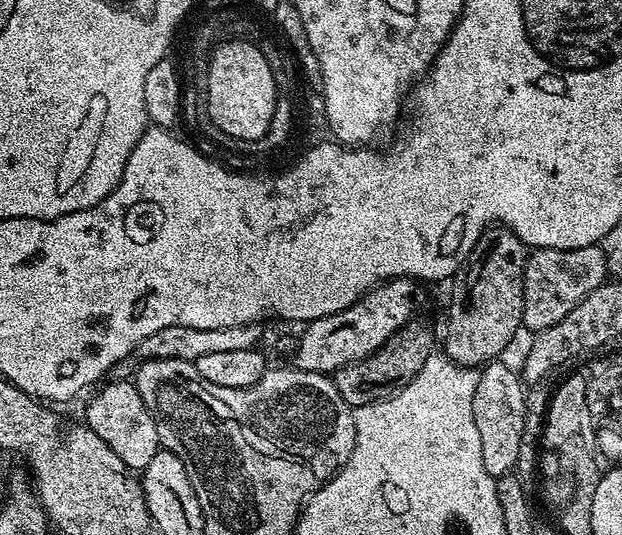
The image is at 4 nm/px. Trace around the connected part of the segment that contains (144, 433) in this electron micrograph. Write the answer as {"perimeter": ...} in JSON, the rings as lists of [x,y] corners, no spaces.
{"perimeter":[[[134,382],[111,383],[108,387],[102,387],[94,392],[96,395],[87,407],[85,425],[90,431],[97,433],[97,437],[101,437],[101,441],[105,441],[105,445],[109,445],[109,449],[113,449],[113,453],[117,453],[117,457],[121,457],[127,467],[141,473],[161,450],[155,416],[145,405],[145,401],[141,401],[141,393],[137,393]]]}

